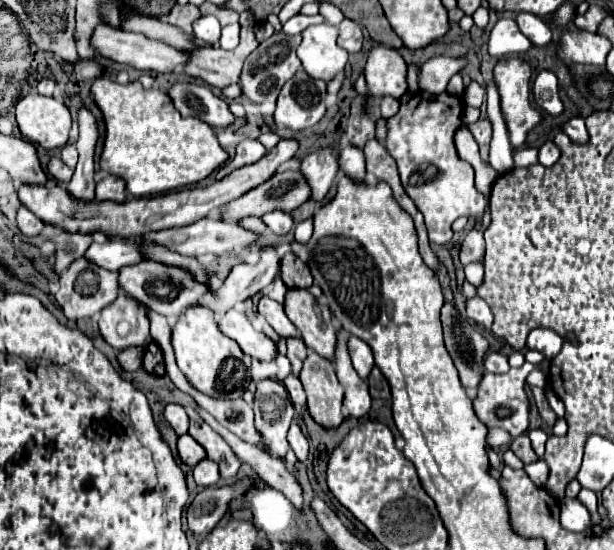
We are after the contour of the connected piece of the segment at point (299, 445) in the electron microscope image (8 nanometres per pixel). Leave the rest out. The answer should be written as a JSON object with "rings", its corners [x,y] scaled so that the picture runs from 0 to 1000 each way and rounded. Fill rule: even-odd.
{"rings":[[[476,769],[476,773],[472,773],[472,784],[469,784],[469,805],[472,805],[476,820],[482,824],[485,838],[498,838],[498,831],[502,831],[502,802],[498,802],[492,780],[485,776],[485,769]]]}

